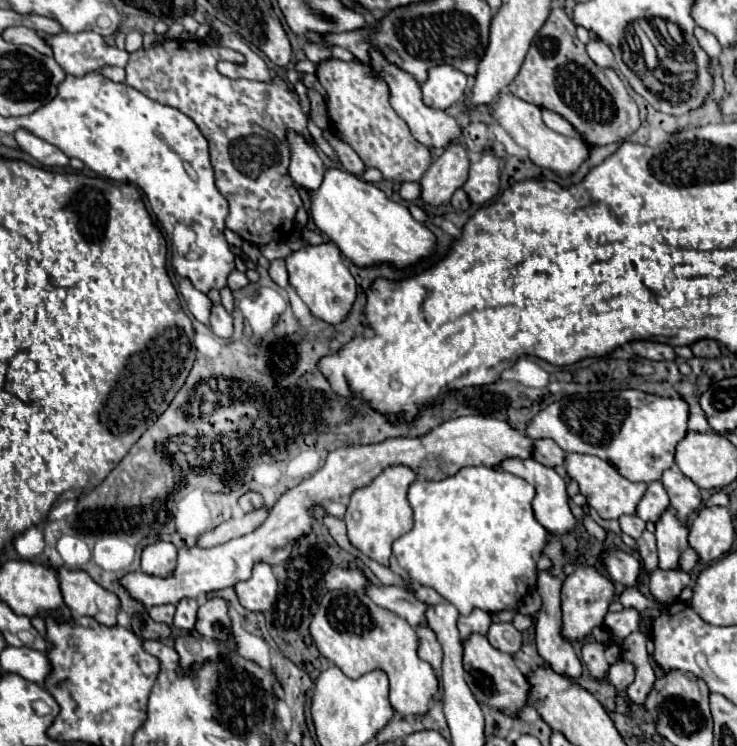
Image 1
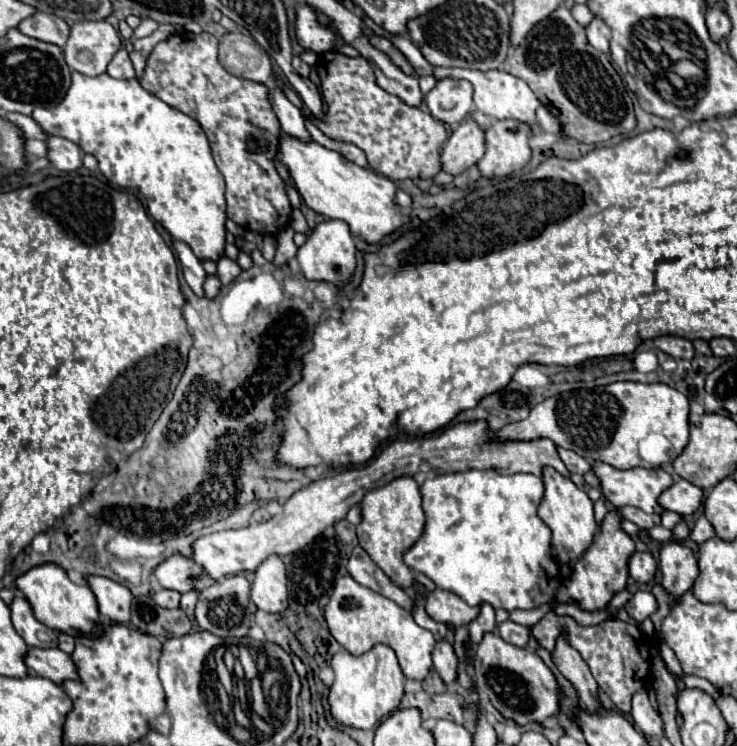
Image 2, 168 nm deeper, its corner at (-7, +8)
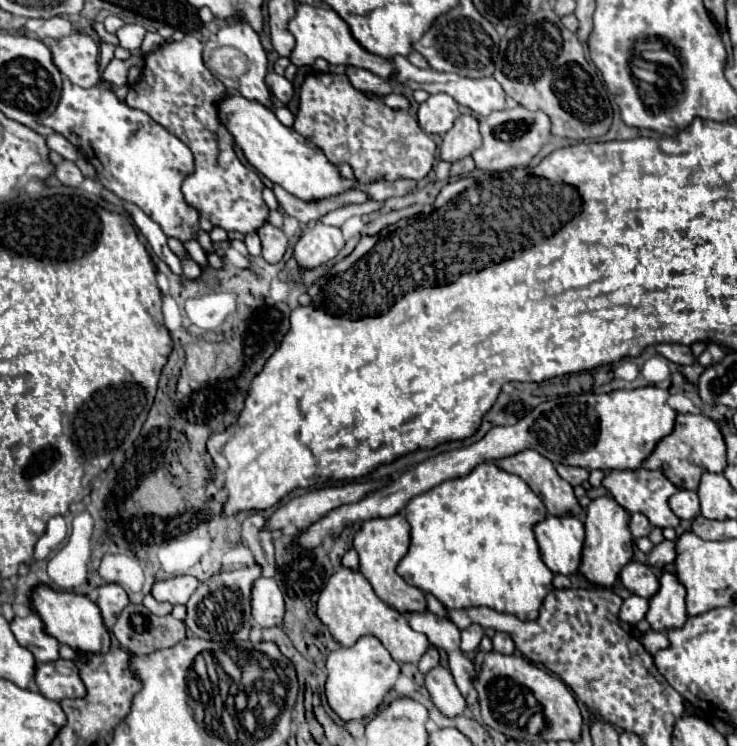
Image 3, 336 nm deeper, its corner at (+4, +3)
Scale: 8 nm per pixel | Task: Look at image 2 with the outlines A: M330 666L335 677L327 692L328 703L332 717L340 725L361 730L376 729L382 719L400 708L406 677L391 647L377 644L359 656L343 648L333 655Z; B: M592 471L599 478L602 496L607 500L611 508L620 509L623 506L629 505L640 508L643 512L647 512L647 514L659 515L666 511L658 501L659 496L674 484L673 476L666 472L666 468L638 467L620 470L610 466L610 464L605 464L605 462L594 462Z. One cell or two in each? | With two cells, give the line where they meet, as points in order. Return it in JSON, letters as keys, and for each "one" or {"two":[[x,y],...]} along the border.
{"A":"one","B":"one"}

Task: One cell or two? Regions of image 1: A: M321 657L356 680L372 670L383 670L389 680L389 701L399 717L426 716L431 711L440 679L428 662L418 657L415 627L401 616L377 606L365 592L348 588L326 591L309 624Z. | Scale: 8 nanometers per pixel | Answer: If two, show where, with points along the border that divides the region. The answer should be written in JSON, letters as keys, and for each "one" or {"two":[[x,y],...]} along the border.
{"A":"one"}

